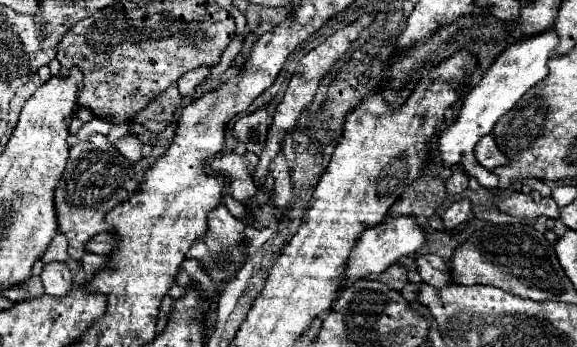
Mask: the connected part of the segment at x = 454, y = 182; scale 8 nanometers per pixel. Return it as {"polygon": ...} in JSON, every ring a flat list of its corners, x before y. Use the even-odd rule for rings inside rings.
{"polygon":[[462,171,452,173,452,177,446,181,446,189,448,189,448,193,452,193,452,195,458,195,458,193,466,191,466,187,468,187,468,177,466,177,466,173,462,173]]}

